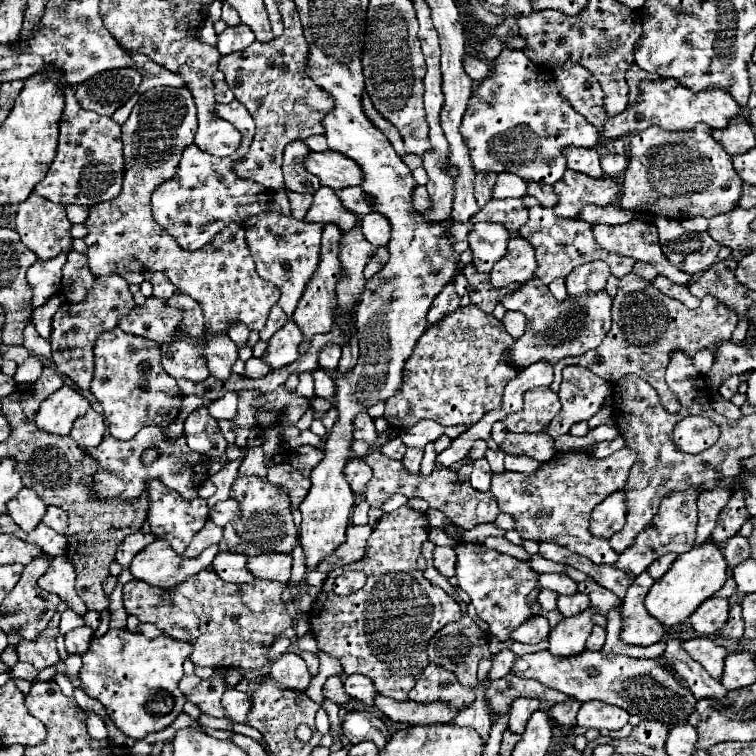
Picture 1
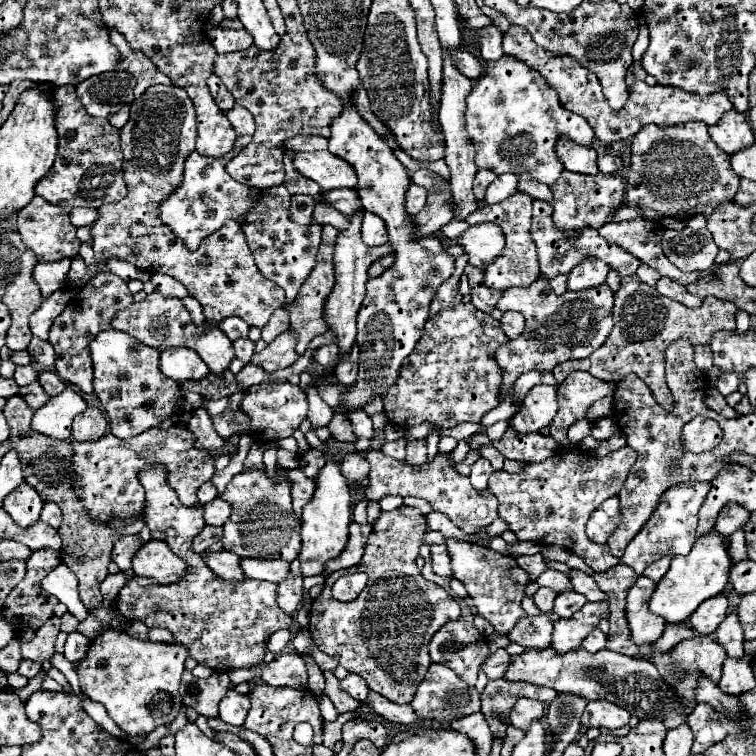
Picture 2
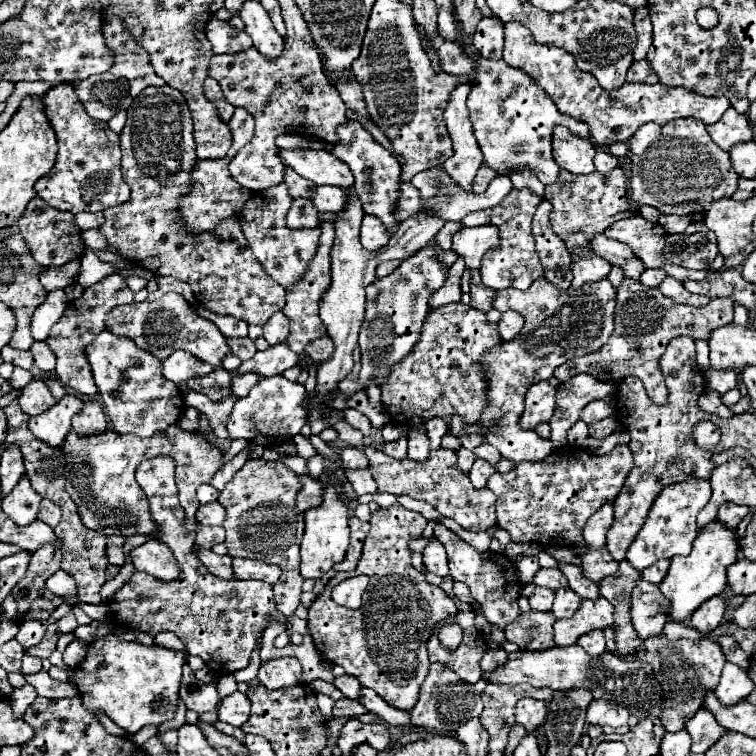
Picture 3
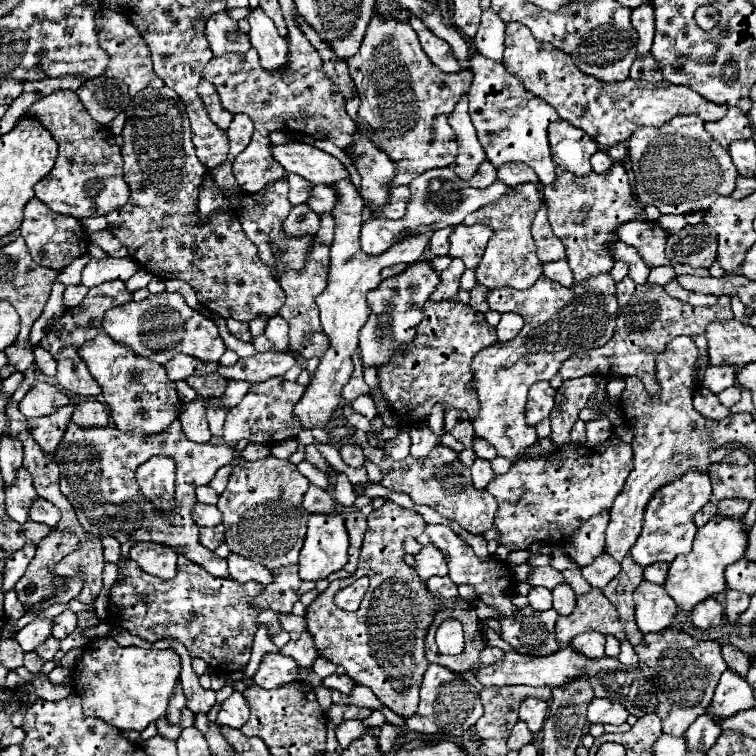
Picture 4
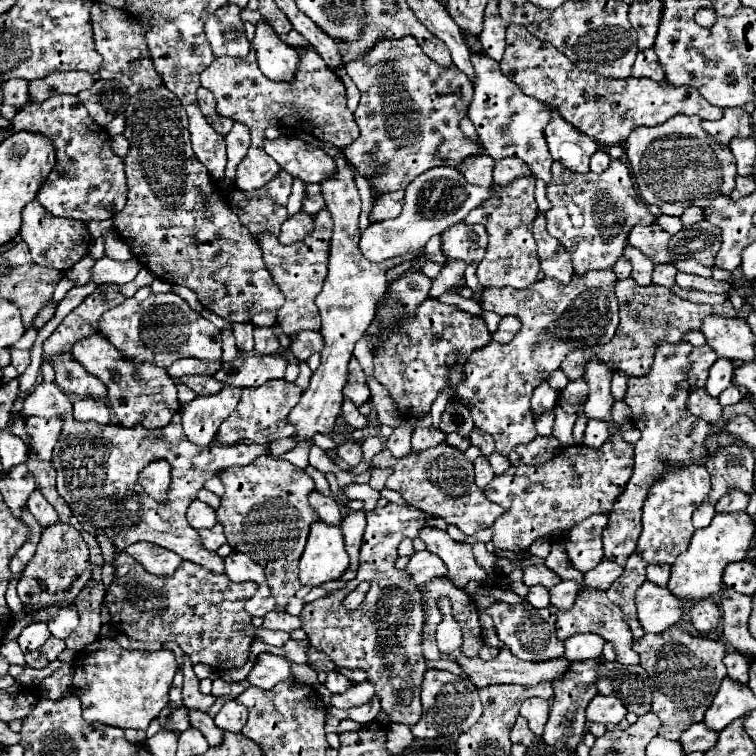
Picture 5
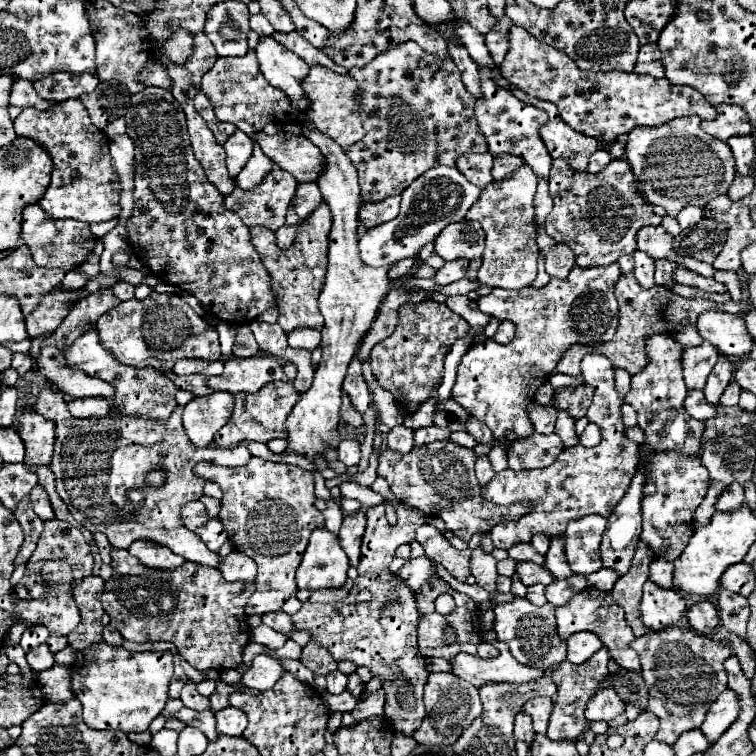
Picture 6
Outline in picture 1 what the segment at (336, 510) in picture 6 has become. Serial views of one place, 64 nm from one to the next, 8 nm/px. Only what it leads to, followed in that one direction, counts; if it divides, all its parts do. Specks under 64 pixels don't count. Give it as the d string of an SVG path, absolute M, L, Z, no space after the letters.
M270 464L268 466L268 482L272 484L280 484L282 488L286 488L290 502L292 502L292 514L295 525L300 526L302 516L298 506L300 502L306 498L306 492L310 490L310 480L306 476L302 476L294 466L290 464Z

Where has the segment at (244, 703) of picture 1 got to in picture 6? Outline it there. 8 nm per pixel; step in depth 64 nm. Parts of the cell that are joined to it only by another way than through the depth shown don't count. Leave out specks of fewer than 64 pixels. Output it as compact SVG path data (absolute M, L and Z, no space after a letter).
M224 708L220 712L216 712L216 732L222 736L242 736L242 732L246 730L246 714L240 712L238 708Z

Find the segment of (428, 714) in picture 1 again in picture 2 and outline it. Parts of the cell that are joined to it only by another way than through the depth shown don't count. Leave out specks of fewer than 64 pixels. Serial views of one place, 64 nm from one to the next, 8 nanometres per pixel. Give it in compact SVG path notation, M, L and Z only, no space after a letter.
M370 692L370 700L368 700L368 706L382 718L386 718L388 722L394 722L394 724L409 725L418 722L420 720L414 716L414 710L410 704L394 704L390 700L386 700L384 696L378 696L376 692Z

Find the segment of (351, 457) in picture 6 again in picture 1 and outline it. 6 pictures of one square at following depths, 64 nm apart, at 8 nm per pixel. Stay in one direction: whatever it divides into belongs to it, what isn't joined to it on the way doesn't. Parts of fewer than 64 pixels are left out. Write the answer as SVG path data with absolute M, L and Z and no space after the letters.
M350 458L346 468L344 468L344 476L352 488L352 492L356 496L360 496L372 476L372 470L368 468L368 464L362 460L362 458Z

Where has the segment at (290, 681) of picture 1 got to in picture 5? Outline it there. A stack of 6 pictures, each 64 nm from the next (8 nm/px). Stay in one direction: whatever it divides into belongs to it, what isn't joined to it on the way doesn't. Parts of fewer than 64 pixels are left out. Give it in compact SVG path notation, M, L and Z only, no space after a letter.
M260 654L256 658L254 668L250 670L250 674L246 676L248 684L262 688L262 690L270 690L274 688L278 682L292 678L290 672L290 660L274 656L274 654Z

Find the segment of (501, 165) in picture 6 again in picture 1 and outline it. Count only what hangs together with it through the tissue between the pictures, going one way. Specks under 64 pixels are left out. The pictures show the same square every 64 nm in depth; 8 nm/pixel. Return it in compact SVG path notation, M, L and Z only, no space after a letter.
M528 182L528 188L526 188L526 194L528 196L534 196L542 206L546 208L554 208L556 202L558 202L558 196L554 194L552 186L550 184L538 184L538 182Z

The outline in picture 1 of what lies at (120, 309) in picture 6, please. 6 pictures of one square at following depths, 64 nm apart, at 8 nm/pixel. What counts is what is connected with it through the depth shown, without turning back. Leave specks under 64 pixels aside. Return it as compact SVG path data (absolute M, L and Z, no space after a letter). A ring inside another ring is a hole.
M150 296L142 306L136 306L130 314L122 316L122 320L118 320L118 328L134 336L154 340L156 344L166 344L176 340L180 322L182 312L178 312L178 308L170 308L166 300ZM206 336L204 356L208 362L208 370L214 378L226 380L232 372L234 362L238 360L238 346L226 336Z

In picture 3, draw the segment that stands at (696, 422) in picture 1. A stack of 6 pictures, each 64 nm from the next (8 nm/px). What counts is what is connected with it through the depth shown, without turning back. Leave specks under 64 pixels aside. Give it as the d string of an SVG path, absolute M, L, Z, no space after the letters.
M700 422L694 428L694 440L704 450L714 448L720 442L720 430L712 422Z

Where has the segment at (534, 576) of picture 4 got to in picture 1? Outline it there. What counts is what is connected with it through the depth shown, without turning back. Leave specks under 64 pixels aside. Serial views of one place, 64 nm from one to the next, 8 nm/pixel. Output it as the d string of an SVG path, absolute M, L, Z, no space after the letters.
M540 574L538 586L550 588L556 594L574 594L576 592L576 582L572 578L568 578L566 574Z

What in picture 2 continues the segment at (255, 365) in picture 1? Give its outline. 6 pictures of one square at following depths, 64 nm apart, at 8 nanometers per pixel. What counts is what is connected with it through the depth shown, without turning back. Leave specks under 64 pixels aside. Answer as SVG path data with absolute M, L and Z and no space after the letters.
M246 364L238 374L236 374L236 380L238 380L238 384L244 388L244 390L248 390L250 386L256 386L256 384L260 384L262 380L266 380L266 372L262 370L262 368L258 368L258 366L254 366L254 364Z

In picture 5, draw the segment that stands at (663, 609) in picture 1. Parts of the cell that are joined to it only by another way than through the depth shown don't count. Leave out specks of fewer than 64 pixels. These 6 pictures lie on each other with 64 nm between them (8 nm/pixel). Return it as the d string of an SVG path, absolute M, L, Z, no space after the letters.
M732 512L732 514L716 514L708 528L696 530L690 548L682 552L672 564L672 576L668 588L674 596L682 600L700 600L714 596L722 590L722 572L730 562L738 562L746 558L746 552L754 540L754 520L748 512Z

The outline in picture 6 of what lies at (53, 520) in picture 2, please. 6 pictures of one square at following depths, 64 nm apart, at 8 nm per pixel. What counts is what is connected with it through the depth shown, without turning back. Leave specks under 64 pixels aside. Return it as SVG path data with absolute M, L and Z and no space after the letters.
M38 484L32 492L30 492L30 498L32 498L32 508L34 512L42 518L42 520L52 520L54 518L54 512L50 508L50 500L46 496L46 490Z

